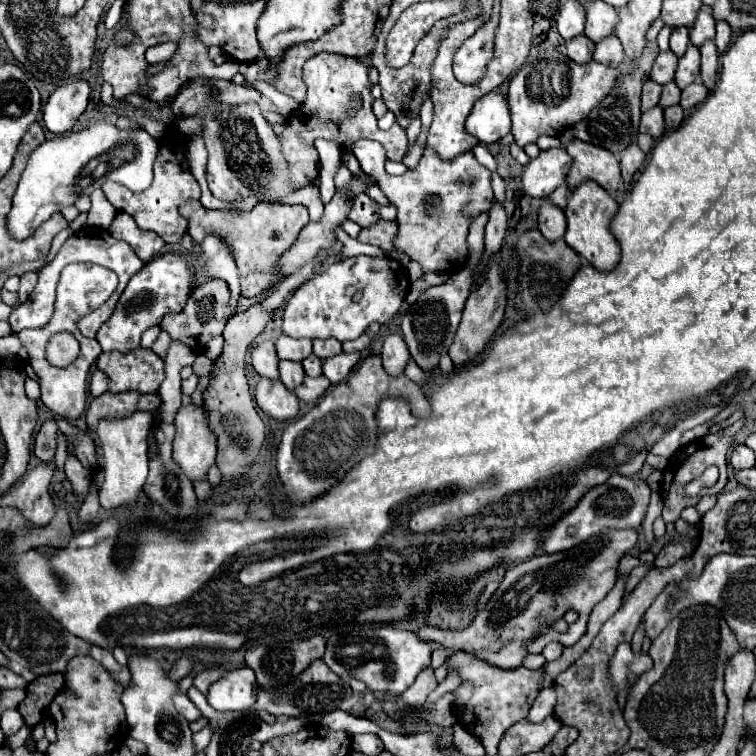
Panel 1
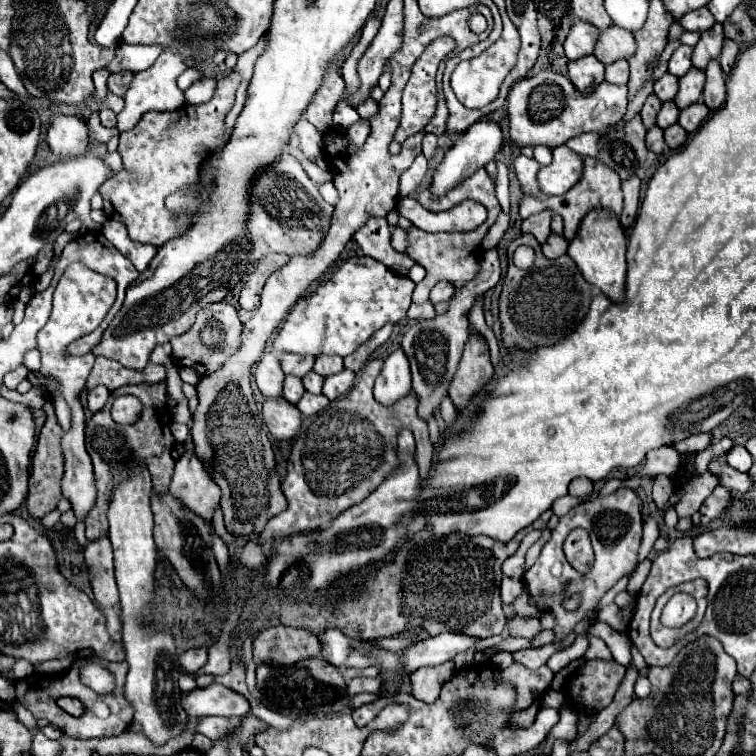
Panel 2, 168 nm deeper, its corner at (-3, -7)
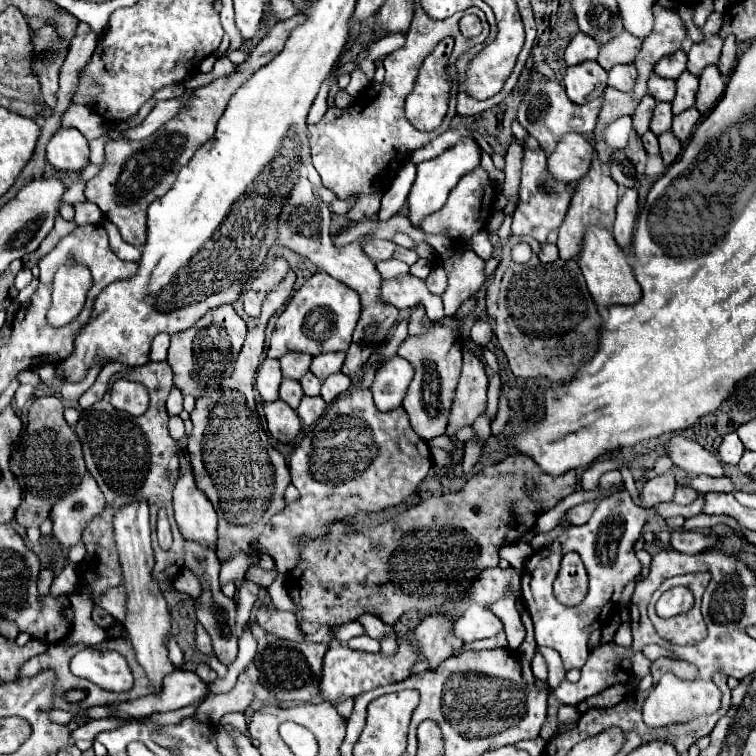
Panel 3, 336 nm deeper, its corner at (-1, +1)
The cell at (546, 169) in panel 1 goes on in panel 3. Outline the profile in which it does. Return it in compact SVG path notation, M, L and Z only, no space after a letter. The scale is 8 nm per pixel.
M568 133L560 137L556 149L548 155L548 171L554 179L572 183L582 179L592 163L594 147L580 133Z

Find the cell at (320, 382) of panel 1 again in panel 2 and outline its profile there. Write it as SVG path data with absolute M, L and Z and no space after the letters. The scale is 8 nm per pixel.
M304 393L304 397L298 401L296 407L300 409L302 415L310 417L310 415L322 411L328 403L330 403L330 401L326 399L326 395L310 395L310 393Z

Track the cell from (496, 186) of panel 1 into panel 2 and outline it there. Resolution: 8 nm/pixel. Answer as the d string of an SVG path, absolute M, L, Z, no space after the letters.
M502 211L500 215L498 215L496 223L488 229L488 233L486 233L484 241L482 241L482 247L484 247L484 249L494 249L494 247L498 245L498 241L502 239L509 227L509 221L509 215L506 215L506 213Z

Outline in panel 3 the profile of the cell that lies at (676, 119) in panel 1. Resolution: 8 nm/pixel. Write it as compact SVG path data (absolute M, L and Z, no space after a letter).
M666 131L664 135L660 135L658 141L660 141L660 153L664 159L664 165L668 167L670 163L676 161L678 153L682 151L682 143L676 139L676 135L672 135L672 131Z

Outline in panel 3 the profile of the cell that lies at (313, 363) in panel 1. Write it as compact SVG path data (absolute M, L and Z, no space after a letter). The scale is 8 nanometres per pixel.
M308 371L302 379L300 385L304 389L306 395L320 395L320 379L316 375L312 375L312 371Z

